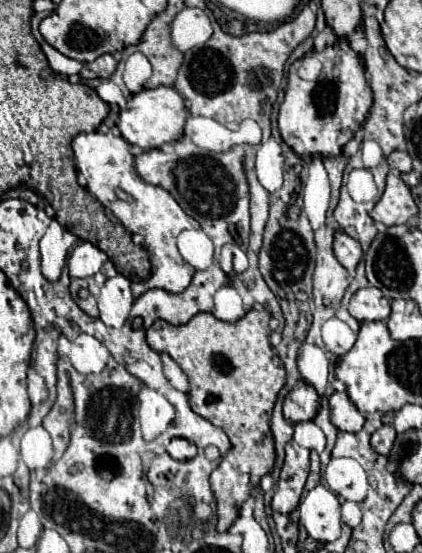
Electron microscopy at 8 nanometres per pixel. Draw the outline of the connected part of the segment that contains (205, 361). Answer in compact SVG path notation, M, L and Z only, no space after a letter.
M251 309L235 323L221 321L211 313L197 313L185 325L155 321L147 329L147 343L157 353L169 353L189 377L191 409L221 427L231 441L229 453L211 473L211 489L217 501L217 531L227 531L239 515L239 507L251 497L259 479L271 473L275 463L269 421L279 391L285 385L285 369L269 343L269 311Z

